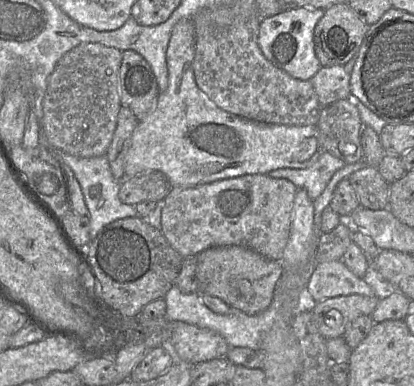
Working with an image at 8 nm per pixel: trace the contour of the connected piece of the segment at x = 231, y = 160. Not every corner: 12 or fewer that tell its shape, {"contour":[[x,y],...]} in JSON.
{"contour":[[192,19],[173,27],[168,87],[135,128],[124,176],[195,187],[324,152],[317,125],[219,108],[196,84]]}

